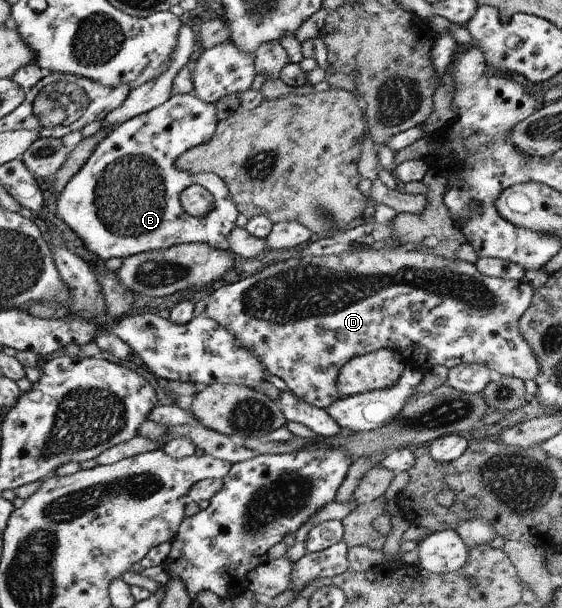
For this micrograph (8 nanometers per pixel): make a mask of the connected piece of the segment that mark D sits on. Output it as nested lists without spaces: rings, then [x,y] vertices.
[[[394,247],[385,248],[382,251],[343,251],[338,255],[328,255],[328,257],[291,257],[284,261],[272,263],[252,276],[214,290],[204,299],[205,310],[203,314],[234,334],[236,341],[242,347],[252,349],[252,353],[260,359],[264,369],[268,369],[268,374],[279,377],[286,384],[288,390],[292,392],[292,395],[296,395],[300,401],[304,401],[308,405],[322,409],[328,408],[339,398],[338,391],[336,391],[336,377],[338,377],[338,371],[344,363],[353,357],[372,353],[379,349],[392,348],[392,351],[398,351],[401,361],[406,366],[413,367],[423,373],[434,365],[443,365],[450,369],[464,363],[467,366],[482,365],[490,371],[496,371],[499,376],[518,378],[523,382],[534,379],[538,375],[540,367],[538,367],[534,353],[530,351],[528,343],[524,341],[519,330],[519,317],[525,309],[528,309],[532,295],[534,295],[533,289],[524,280],[508,281],[502,278],[486,277],[476,271],[474,264],[465,261],[444,259],[442,256],[438,257],[432,253],[422,253],[418,250],[402,251],[402,249]]]

